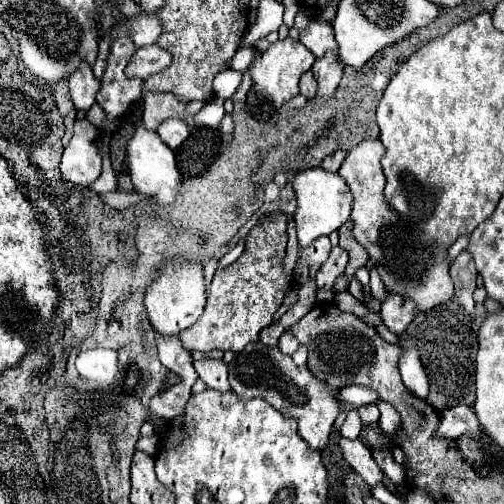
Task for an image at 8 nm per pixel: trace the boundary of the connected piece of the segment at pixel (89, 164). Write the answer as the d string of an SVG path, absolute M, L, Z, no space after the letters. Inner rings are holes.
M79 120L75 122L75 134L61 158L61 178L63 182L69 182L73 186L87 188L91 182L99 178L99 174L101 174L101 150L97 144L97 128L89 126L87 120Z

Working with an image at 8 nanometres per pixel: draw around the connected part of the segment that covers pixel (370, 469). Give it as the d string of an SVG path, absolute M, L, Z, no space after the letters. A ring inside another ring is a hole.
M341 438L339 442L339 448L341 448L341 454L343 454L343 460L371 486L375 488L379 482L383 482L383 472L381 468L375 464L375 460L371 458L371 452L369 448L359 440L347 440L347 438Z

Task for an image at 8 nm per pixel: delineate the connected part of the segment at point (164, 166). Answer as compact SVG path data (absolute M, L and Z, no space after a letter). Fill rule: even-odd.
M141 120L135 124L135 132L133 138L127 142L127 172L131 176L131 182L135 186L135 192L157 198L161 204L171 204L177 196L179 184L181 184L181 176L175 164L175 154L169 146L165 146L165 142L157 136L157 132L147 130L145 124L141 124Z

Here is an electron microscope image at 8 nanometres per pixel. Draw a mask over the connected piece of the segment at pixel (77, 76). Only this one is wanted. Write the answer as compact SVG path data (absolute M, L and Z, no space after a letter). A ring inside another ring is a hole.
M81 64L81 68L69 78L69 90L77 110L87 112L97 102L95 98L99 88L101 88L101 82L93 76L93 70L89 64Z

